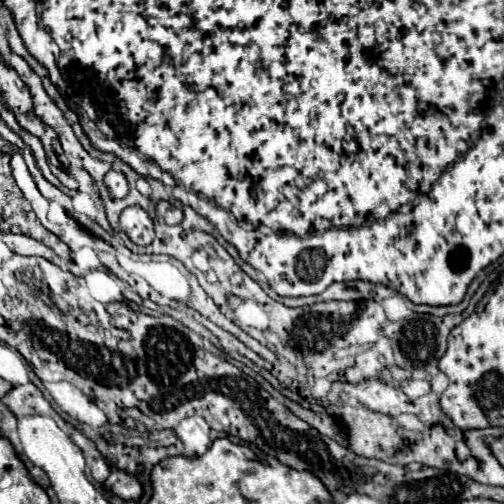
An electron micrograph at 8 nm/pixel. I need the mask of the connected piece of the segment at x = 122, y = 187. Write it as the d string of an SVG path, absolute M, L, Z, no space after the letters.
M111 169L105 175L105 185L111 191L111 197L115 197L115 199L123 199L129 193L129 183L127 183L127 179L125 179L125 175L121 171Z

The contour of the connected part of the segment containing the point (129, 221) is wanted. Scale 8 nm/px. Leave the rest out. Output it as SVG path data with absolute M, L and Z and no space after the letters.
M133 205L133 207L123 209L119 225L129 235L129 239L137 245L149 245L155 237L153 221L151 221L151 217L147 215L147 211L143 207Z

